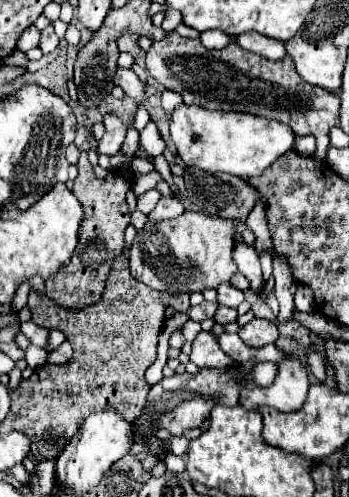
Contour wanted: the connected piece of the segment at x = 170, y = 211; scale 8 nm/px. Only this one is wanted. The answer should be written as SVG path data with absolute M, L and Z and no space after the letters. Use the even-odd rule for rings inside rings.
M168 196L168 198L160 198L160 202L156 204L156 208L148 214L152 220L166 220L166 218L176 218L180 212L184 212L184 206L178 198Z

